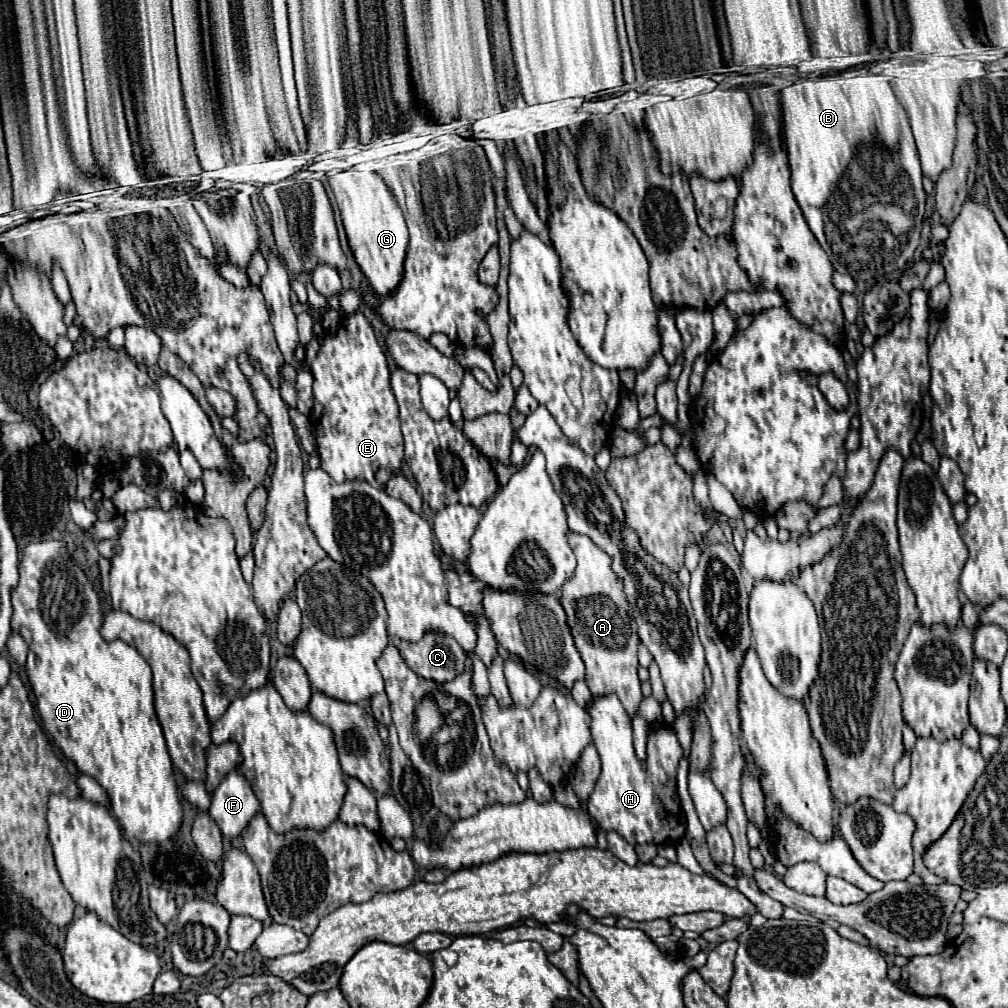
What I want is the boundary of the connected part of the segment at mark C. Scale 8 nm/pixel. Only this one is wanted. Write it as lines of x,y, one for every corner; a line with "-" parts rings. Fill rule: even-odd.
430,631
416,643
400,641
398,651
406,665
420,677
446,683
464,673
466,651
444,633

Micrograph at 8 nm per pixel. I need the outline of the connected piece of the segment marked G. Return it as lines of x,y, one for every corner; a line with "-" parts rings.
342,171
330,177
330,187
340,207
344,229
358,267
370,281
374,293
380,297
388,297
402,283
404,261
410,241
404,215
396,205
394,195
376,173

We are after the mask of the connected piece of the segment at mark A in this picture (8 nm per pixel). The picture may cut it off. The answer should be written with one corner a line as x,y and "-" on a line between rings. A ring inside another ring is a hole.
568,531
568,541
578,559
578,565
574,577
570,577
570,581
564,581
558,599
566,611
574,645
586,663
588,689
594,697
602,697
606,693
618,695
626,713
634,717
642,701
640,679
636,673
640,637
630,613
630,603
626,601
626,593
622,593
622,581
618,581
610,569
610,555
602,553
602,549
598,549
590,537

